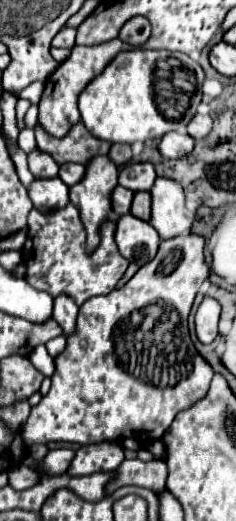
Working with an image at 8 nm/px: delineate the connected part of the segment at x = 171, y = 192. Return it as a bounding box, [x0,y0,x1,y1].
[150,177,194,239]

